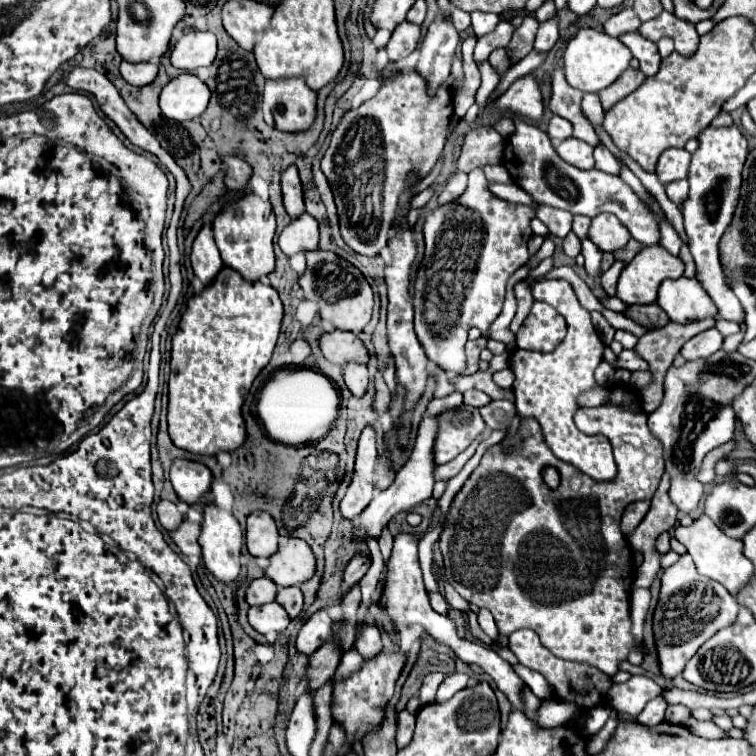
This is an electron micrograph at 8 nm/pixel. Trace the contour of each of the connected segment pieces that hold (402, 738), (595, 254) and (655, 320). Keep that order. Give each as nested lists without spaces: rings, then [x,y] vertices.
[[[397,717],[397,722],[396,744],[399,748],[403,748],[403,746],[407,746],[411,742],[413,730],[406,726],[407,723],[405,721],[400,721],[400,717]]]
[[[581,240],[581,254],[584,256],[584,267],[587,268],[587,274],[599,276],[599,264],[601,264],[603,252],[599,252],[599,248],[595,248],[591,240]]]
[[[647,304],[647,306],[629,306],[629,310],[625,312],[627,318],[635,320],[637,324],[653,324],[655,328],[661,328],[663,324],[669,322],[667,314],[657,306],[657,304]]]

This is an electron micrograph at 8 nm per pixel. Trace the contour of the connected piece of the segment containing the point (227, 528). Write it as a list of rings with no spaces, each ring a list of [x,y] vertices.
[[[207,504],[203,508],[199,534],[199,546],[207,570],[223,582],[233,582],[241,570],[241,542],[243,534],[237,518],[217,504]]]

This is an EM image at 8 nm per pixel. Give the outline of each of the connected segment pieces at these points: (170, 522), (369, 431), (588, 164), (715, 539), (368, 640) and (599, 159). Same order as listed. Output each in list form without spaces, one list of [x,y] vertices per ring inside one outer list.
[[[159,500],[157,502],[157,516],[159,516],[159,522],[165,530],[177,528],[179,520],[183,520],[183,514],[179,512],[179,508],[171,500]]]
[[[367,426],[361,434],[361,440],[359,440],[355,472],[353,472],[349,490],[339,504],[341,516],[347,520],[361,514],[373,498],[373,488],[375,488],[373,486],[373,468],[377,462],[377,448],[375,446],[377,446],[375,444],[375,430],[373,430],[373,426]]]
[[[567,138],[559,142],[555,150],[565,162],[573,164],[575,168],[581,168],[581,170],[593,168],[593,148],[587,142],[581,142],[577,138]]]
[[[701,514],[699,518],[695,518],[689,526],[677,526],[675,530],[675,538],[687,548],[687,552],[691,554],[691,558],[695,560],[699,572],[711,580],[721,582],[733,596],[739,592],[741,586],[745,586],[753,574],[753,564],[743,556],[743,544],[741,540],[729,538],[725,536],[709,516]]]
[[[361,622],[361,624],[359,624],[359,636],[357,636],[355,648],[357,648],[357,652],[359,652],[365,660],[369,660],[371,656],[377,656],[377,652],[381,652],[381,648],[383,648],[379,630],[377,630],[373,624]]]
[[[603,144],[599,148],[595,148],[595,168],[601,172],[607,172],[607,174],[615,174],[615,176],[619,176],[619,172],[621,172],[617,158]]]

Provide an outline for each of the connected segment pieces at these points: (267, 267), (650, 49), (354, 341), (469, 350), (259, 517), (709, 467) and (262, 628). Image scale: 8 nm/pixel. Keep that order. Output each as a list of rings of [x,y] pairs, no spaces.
[[[245,194],[243,198],[225,204],[223,210],[213,220],[215,242],[221,252],[223,264],[231,266],[247,280],[261,280],[269,276],[275,268],[273,254],[273,236],[275,236],[275,214],[269,200],[263,200],[257,194]]]
[[[637,32],[635,34],[623,34],[623,36],[619,36],[619,40],[639,60],[639,68],[643,70],[645,76],[657,74],[657,70],[661,66],[661,56],[657,52],[657,46],[651,40],[643,40],[643,36],[639,36]]]
[[[339,328],[325,332],[319,338],[319,348],[323,356],[337,366],[343,366],[349,362],[359,362],[367,366],[367,360],[369,360],[369,352],[363,346],[363,342],[355,334]]]
[[[477,338],[477,340],[469,340],[465,344],[465,354],[467,354],[467,368],[459,374],[459,376],[469,376],[473,372],[477,372],[477,360],[479,360],[479,352],[485,348],[487,338]]]
[[[253,512],[247,516],[245,544],[251,556],[269,558],[275,554],[275,548],[279,546],[279,532],[267,512]]]
[[[727,442],[723,448],[715,448],[715,450],[711,450],[707,456],[705,456],[705,460],[703,460],[703,464],[701,464],[701,470],[697,472],[697,480],[701,482],[701,484],[713,484],[713,480],[715,480],[715,462],[717,460],[721,460],[721,458],[725,458],[729,452],[731,452],[731,448],[733,448],[733,442]]]
[[[275,602],[249,608],[247,618],[249,618],[249,624],[259,634],[283,632],[291,622],[291,620],[287,620],[287,612],[283,612],[283,608],[279,608],[279,604],[275,604]]]

